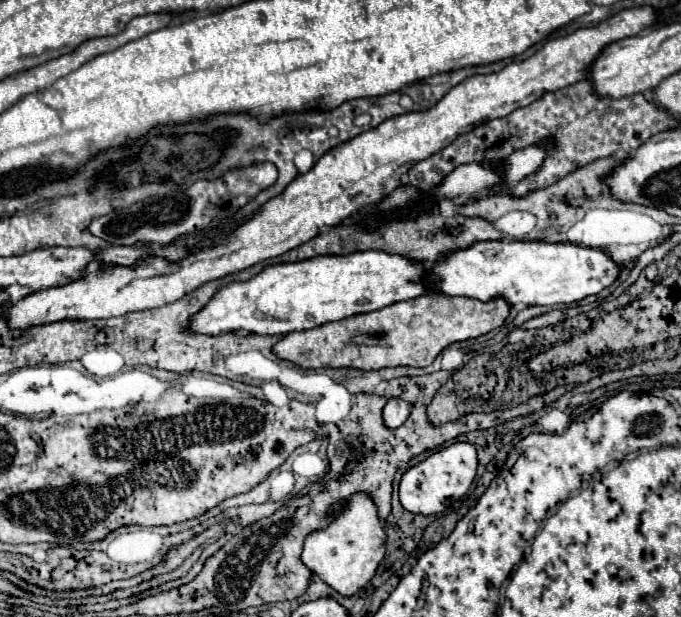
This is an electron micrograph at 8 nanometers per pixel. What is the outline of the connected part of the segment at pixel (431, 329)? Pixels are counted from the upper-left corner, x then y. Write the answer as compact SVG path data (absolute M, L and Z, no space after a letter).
M420 295L410 301L400 301L384 309L354 315L348 319L332 321L308 331L288 333L274 345L280 359L292 361L302 369L322 367L356 367L356 369L382 369L396 365L426 367L450 343L486 335L498 329L510 315L510 303L502 297L480 301L472 297Z

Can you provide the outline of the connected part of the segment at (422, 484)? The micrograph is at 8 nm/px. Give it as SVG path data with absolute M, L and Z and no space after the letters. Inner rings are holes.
M454 443L448 445L418 465L410 467L400 481L400 503L406 511L416 515L436 515L442 513L452 501L458 501L470 489L476 477L476 447L472 443Z

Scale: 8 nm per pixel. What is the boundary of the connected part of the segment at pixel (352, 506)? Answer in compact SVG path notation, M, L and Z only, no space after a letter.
M362 491L338 503L330 517L332 523L328 527L316 529L304 539L302 561L312 573L316 573L338 593L354 595L376 575L376 569L384 559L388 537L384 531L384 521L378 517L378 507L374 499Z

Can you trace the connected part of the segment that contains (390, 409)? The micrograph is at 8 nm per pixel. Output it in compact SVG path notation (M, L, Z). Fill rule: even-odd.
M388 399L384 407L384 425L386 427L400 427L410 415L410 405L402 399Z

